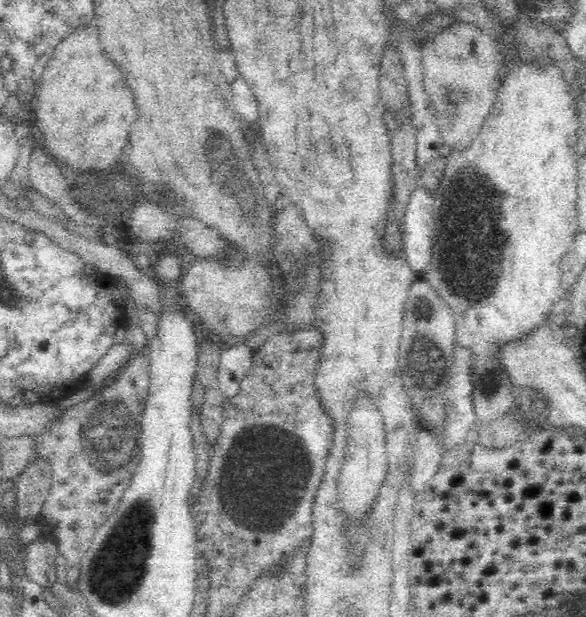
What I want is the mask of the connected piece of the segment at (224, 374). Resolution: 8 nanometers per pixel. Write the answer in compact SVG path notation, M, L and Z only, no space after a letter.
M243 344L222 348L217 354L217 388L226 399L237 394L239 381L252 364L251 349Z

